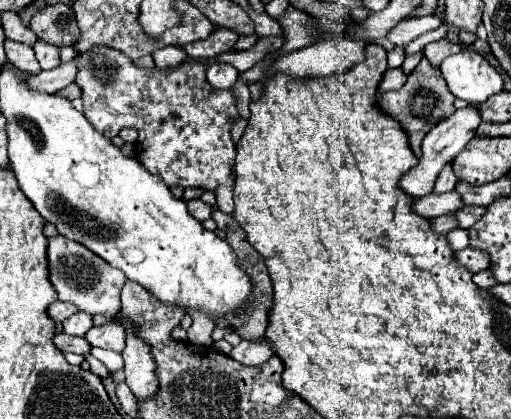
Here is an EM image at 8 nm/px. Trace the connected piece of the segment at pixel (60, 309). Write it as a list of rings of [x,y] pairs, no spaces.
[[[55,302],[55,304],[49,306],[49,318],[55,320],[55,322],[63,322],[69,316],[73,316],[75,312],[77,312],[75,306],[69,304],[69,302]]]

